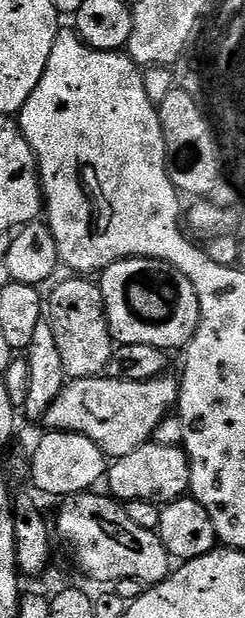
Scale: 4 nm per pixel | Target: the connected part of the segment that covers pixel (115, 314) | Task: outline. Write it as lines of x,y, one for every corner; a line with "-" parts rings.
128,257
103,270
98,284
108,316
113,342
121,345
146,343
165,351
183,350
200,322
200,300
182,271
155,257

